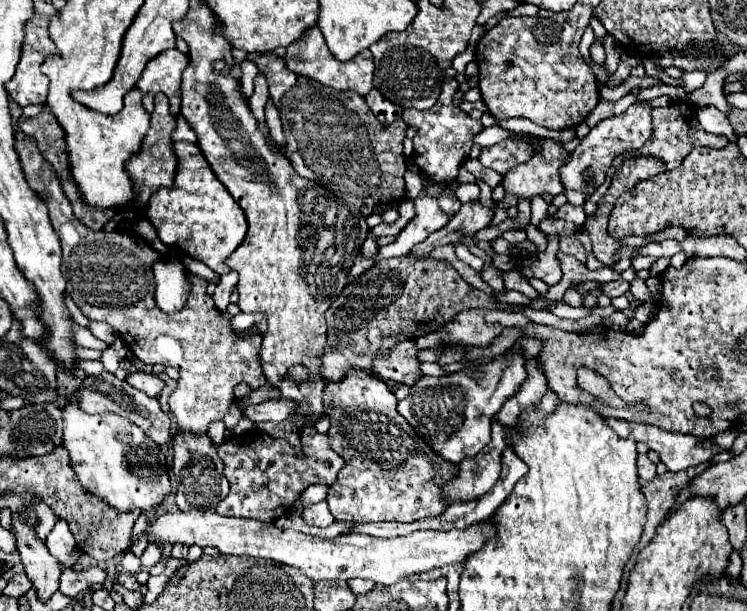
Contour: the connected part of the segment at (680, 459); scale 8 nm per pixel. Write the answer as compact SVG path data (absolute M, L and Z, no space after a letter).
M606 420L610 424L610 428L620 436L620 438L632 438L636 442L646 442L652 450L656 450L660 454L660 460L666 464L666 468L670 472L678 472L678 470L686 470L690 466L698 466L702 462L712 460L712 456L716 456L718 452L726 452L722 450L718 444L714 444L712 438L698 438L698 436L690 436L690 434L680 434L680 432L666 432L660 430L656 426L650 424L636 424L636 422L626 422L626 420Z

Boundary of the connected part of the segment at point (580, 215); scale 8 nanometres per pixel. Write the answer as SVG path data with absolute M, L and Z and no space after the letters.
M565 204L558 208L558 211L555 216L548 216L552 219L562 218L566 221L573 221L577 226L582 226L586 220L586 215L584 213L584 207L573 206L571 204Z

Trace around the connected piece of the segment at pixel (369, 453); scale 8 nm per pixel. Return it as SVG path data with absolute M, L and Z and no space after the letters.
M352 368L352 370L346 372L346 376L340 382L332 382L332 380L326 382L324 404L326 404L326 418L330 420L330 430L328 430L330 446L332 446L334 452L338 452L346 460L346 466L340 470L336 482L328 490L330 512L332 512L332 516L336 520L346 520L346 522L416 522L416 520L422 520L422 518L428 518L428 516L438 516L438 514L442 514L446 510L444 502L440 502L440 486L444 486L444 482L448 482L448 478L452 478L452 474L456 474L456 464L446 462L438 454L432 454L432 450L428 450L426 442L422 442L420 436L412 430L412 426L408 426L408 422L398 414L398 410L396 410L398 400L394 398L392 390L386 386L384 380L376 378L372 372Z

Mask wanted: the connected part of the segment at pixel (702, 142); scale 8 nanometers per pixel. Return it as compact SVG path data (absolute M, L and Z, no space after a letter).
M676 100L666 108L654 108L652 110L652 136L650 140L638 150L640 154L656 154L668 170L674 170L682 164L682 160L698 146L710 146L710 148L724 148L728 144L726 136L720 134L708 134L702 130L694 106L684 100Z

